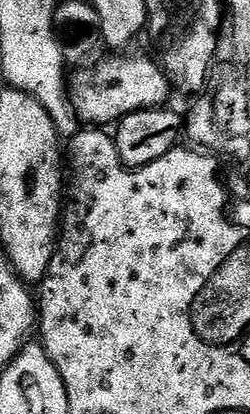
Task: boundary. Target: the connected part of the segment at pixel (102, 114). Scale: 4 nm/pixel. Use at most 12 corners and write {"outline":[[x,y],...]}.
{"outline":[[110,54],[68,76],[82,124],[168,104],[153,57]]}

